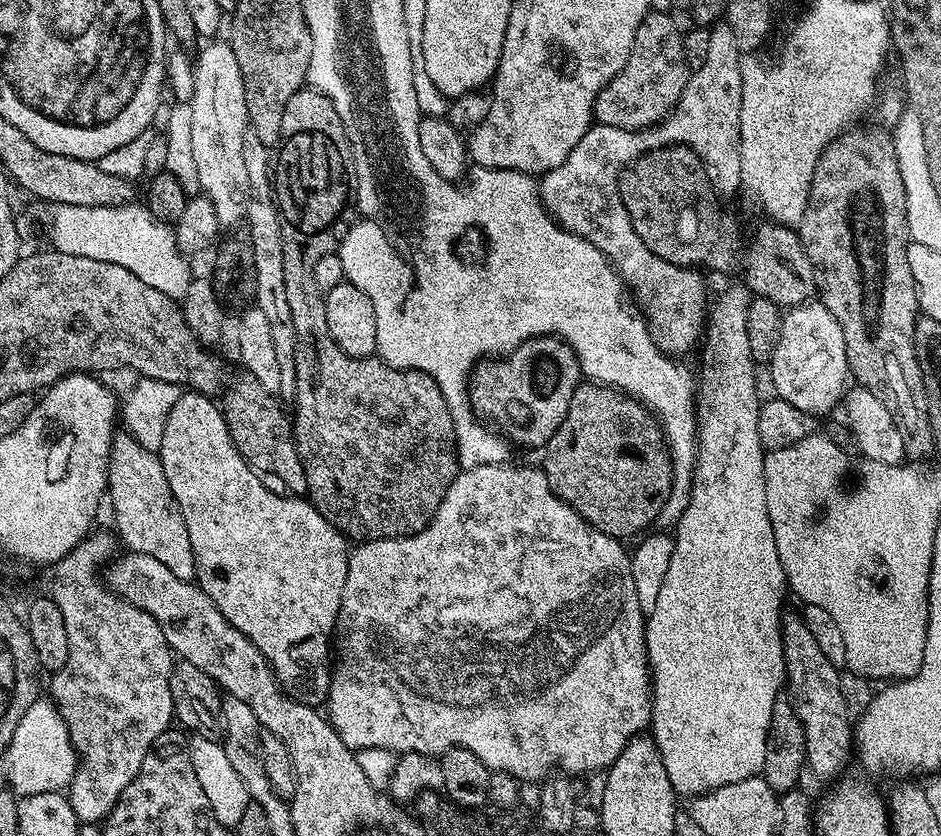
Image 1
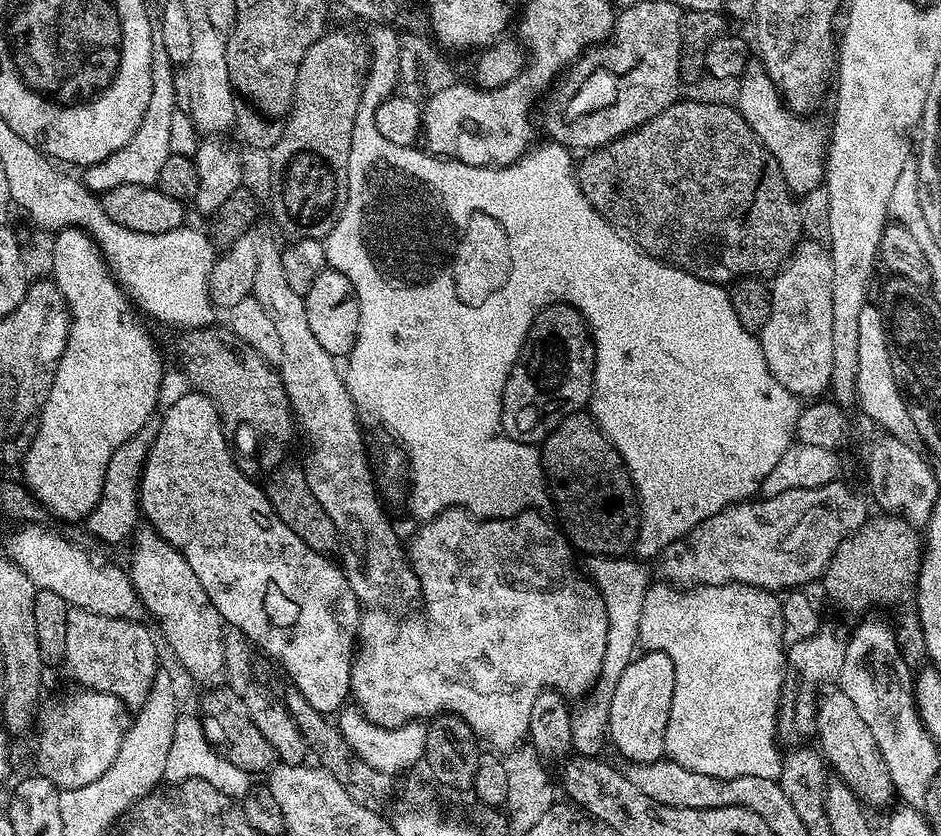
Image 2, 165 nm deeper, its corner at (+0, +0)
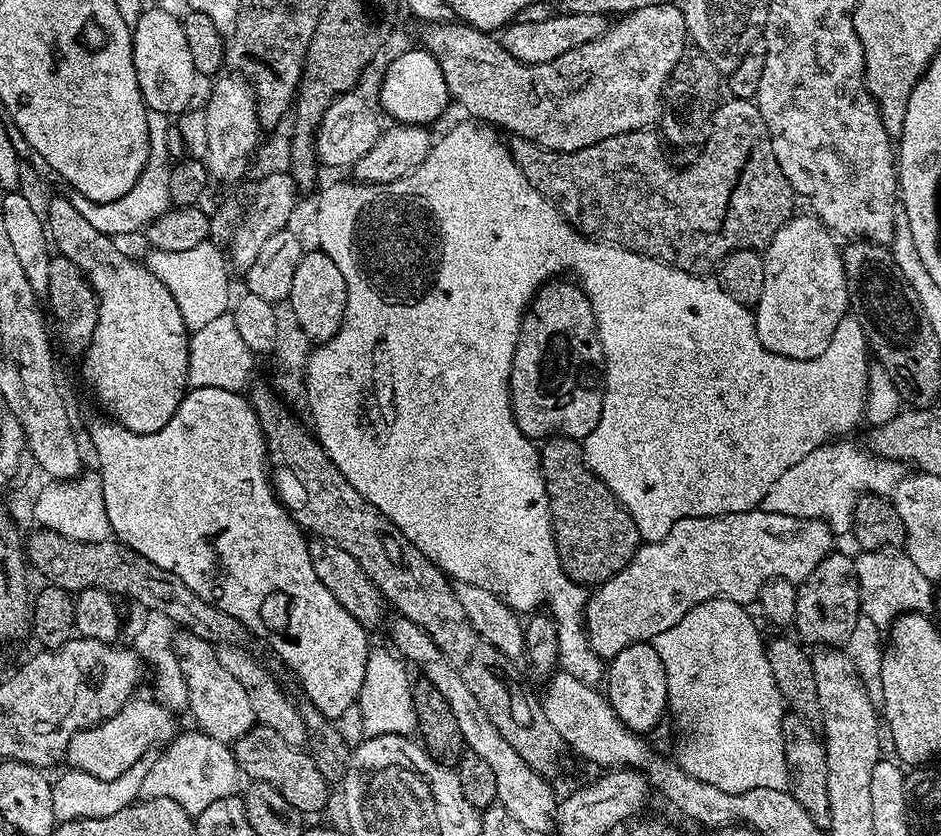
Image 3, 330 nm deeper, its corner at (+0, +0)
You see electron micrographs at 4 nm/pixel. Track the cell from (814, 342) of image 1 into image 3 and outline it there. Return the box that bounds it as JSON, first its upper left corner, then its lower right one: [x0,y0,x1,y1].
[754,215,850,360]

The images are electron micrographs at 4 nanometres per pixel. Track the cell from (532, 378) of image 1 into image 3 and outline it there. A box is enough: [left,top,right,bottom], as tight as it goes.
[508,278,604,442]

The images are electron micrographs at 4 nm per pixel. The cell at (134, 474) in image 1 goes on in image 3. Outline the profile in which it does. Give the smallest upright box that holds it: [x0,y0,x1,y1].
[172,630,258,745]

